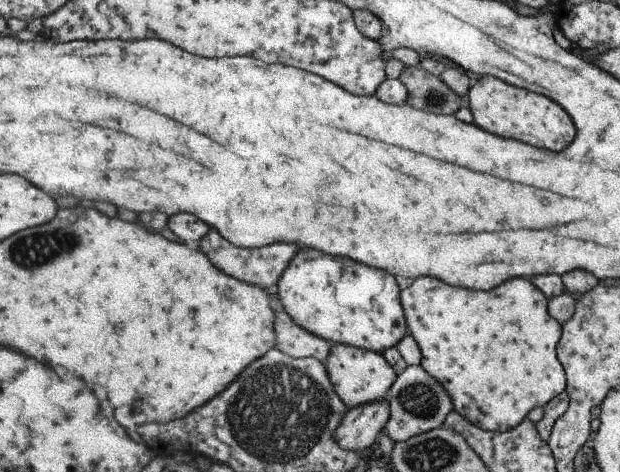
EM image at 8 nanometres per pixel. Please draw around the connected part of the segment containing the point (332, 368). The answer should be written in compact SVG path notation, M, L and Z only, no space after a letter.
M332 344L325 367L334 392L347 409L366 405L372 401L382 401L382 399L386 401L388 391L397 379L394 367L384 359L383 353L343 344Z

